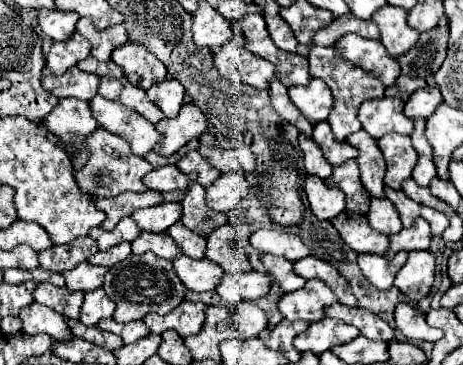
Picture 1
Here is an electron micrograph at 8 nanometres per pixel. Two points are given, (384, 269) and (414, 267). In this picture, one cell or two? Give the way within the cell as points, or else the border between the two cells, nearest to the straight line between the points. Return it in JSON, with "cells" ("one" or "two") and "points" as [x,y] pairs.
{"cells":"two","points":[[394,287],[395,276],[397,275],[397,272],[405,265],[405,262],[408,258],[408,253]]}

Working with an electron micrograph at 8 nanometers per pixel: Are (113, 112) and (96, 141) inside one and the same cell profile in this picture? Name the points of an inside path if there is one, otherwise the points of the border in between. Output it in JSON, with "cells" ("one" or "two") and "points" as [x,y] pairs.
{"cells":"two","points":[[98,127],[117,134],[124,141],[127,141],[133,154],[145,157]]}

